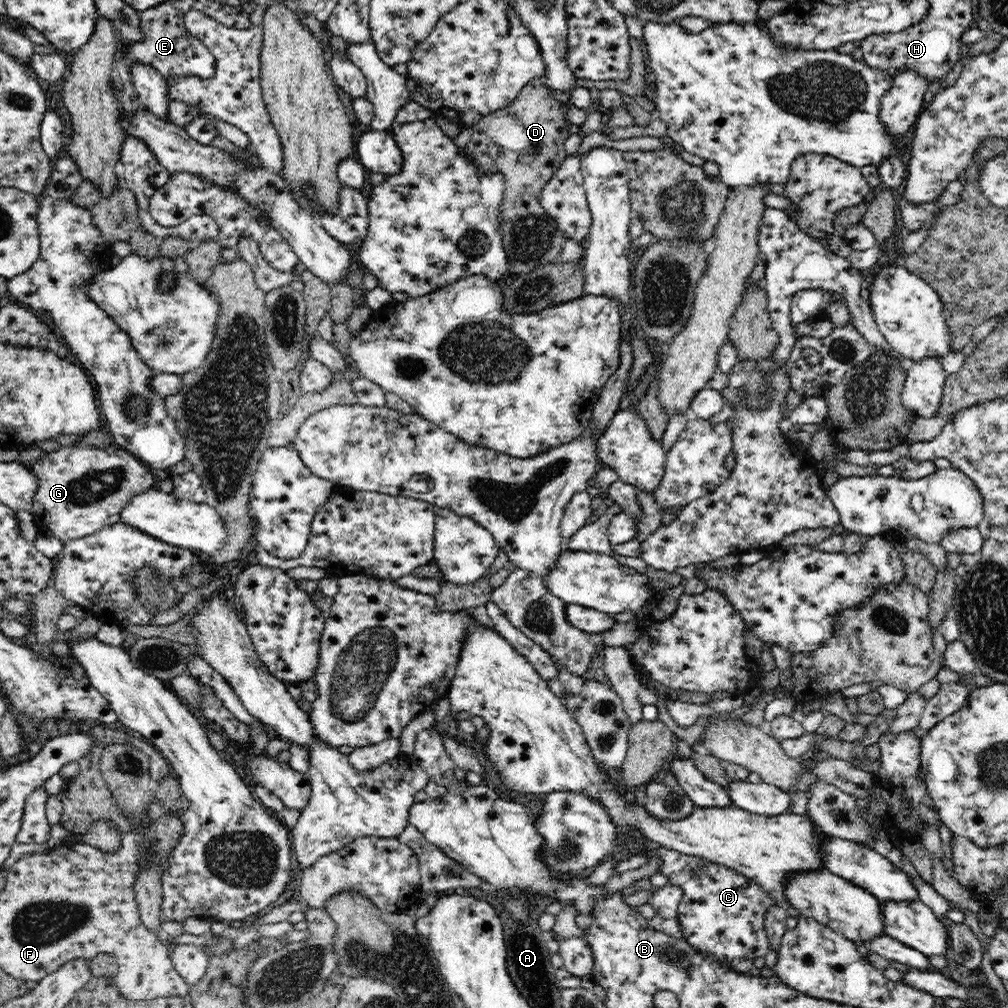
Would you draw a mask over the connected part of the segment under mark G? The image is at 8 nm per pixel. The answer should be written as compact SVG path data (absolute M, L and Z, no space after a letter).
M70 444L65 447L51 448L47 451L43 461L33 465L25 465L26 469L34 472L38 477L38 490L34 492L34 502L32 502L32 514L40 516L47 530L50 530L56 538L63 543L76 540L84 536L90 536L106 526L120 522L119 513L122 506L131 497L135 497L140 490L155 486L154 471L144 463L140 462L134 455L119 446L110 445L105 449L98 449L93 446Z

